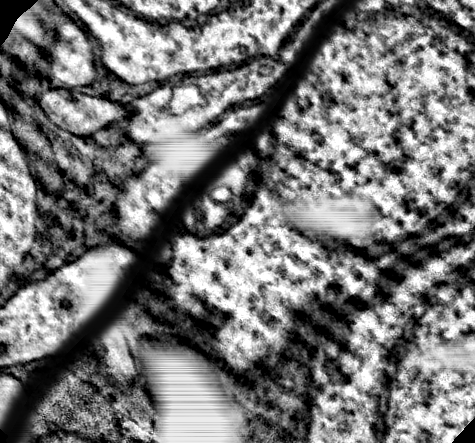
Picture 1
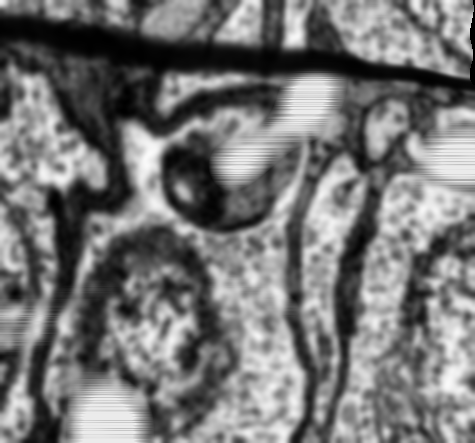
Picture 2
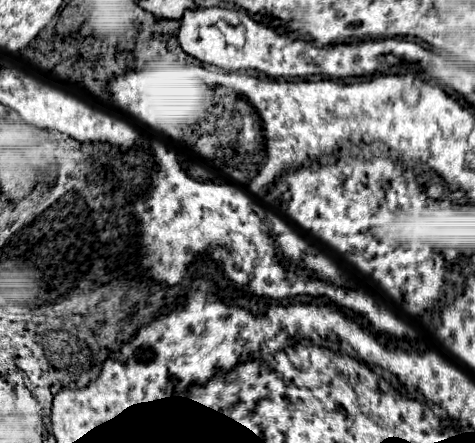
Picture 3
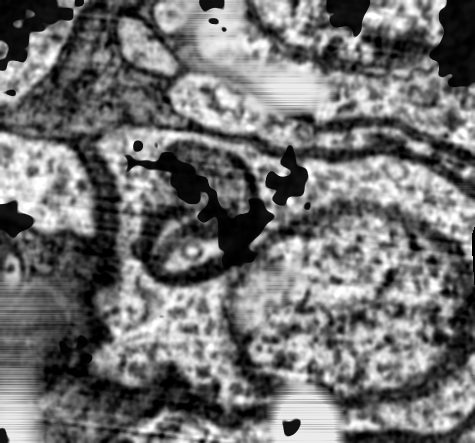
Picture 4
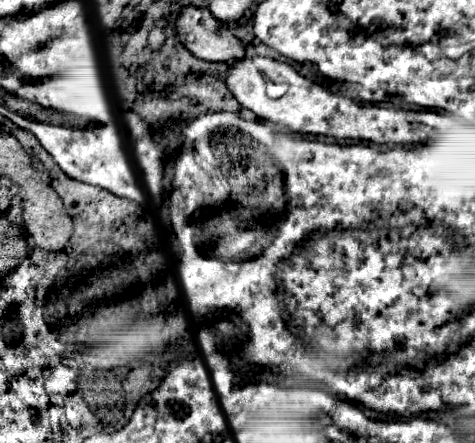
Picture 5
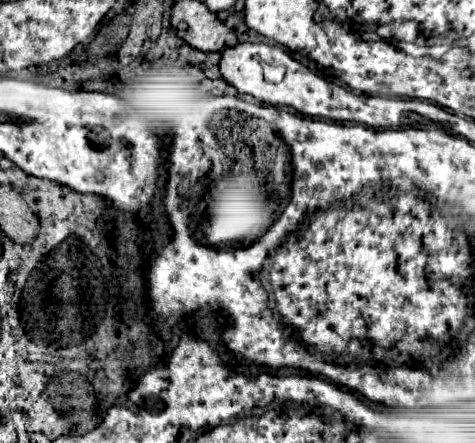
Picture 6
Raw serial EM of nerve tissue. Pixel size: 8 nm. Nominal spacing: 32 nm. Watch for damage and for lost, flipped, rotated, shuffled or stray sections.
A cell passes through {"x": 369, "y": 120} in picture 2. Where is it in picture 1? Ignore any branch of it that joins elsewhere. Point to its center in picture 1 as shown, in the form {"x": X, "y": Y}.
{"x": 71, "y": 110}

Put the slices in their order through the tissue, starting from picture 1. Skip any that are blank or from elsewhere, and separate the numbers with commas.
1, 4, 3, 6, 5, 2

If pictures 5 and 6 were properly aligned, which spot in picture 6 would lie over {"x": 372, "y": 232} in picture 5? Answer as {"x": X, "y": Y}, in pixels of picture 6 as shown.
{"x": 367, "y": 213}

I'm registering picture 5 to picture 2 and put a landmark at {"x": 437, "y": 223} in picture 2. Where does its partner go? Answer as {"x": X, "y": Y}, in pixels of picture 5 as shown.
{"x": 312, "y": 1}

